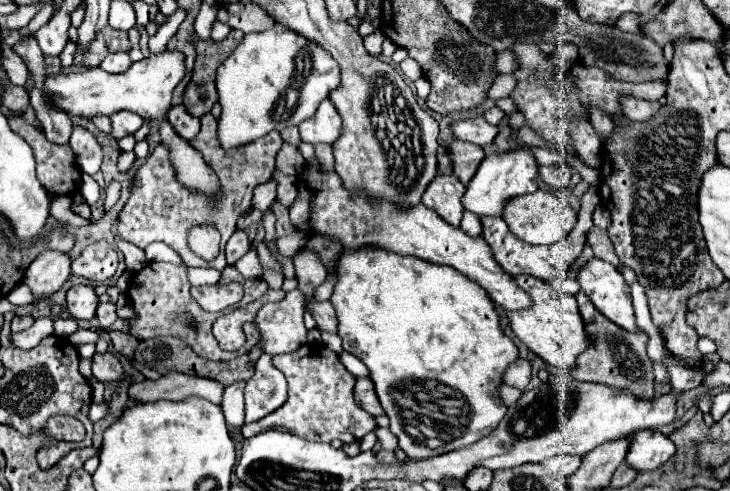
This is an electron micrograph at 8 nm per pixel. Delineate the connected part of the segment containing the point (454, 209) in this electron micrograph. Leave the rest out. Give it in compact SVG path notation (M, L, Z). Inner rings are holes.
M444 174L444 176L436 176L436 180L432 180L432 184L426 188L424 196L422 196L422 204L434 212L438 212L438 216L442 216L442 220L446 220L452 226L460 226L460 218L462 218L462 196L466 192L466 186L460 184L460 180L456 180L454 174Z

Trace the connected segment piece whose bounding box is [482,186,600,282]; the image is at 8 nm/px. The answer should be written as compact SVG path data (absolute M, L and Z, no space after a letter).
M590 186L584 192L584 196L580 198L580 210L578 210L578 224L576 224L576 228L564 240L560 240L556 244L550 244L550 246L534 246L534 244L528 244L528 242L516 238L502 218L492 218L492 216L484 216L482 218L482 228L484 228L482 236L490 244L490 248L494 252L494 258L498 260L498 264L508 274L512 274L512 276L528 274L528 276L540 278L544 282L552 282L556 278L564 278L568 274L568 270L572 268L572 264L576 262L576 258L582 254L584 242L586 242L586 234L594 226L592 224L592 212L598 206L598 202L600 202L598 190L594 186Z

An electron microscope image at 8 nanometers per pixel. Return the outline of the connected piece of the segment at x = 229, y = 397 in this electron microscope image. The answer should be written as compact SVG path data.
M236 382L224 390L220 408L224 412L226 424L230 428L242 428L244 424L244 398L242 398L244 382Z

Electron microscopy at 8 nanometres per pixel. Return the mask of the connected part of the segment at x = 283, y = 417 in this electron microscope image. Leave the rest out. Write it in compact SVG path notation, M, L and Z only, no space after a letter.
M304 344L296 352L280 354L272 358L272 364L286 376L288 380L288 400L276 412L264 416L254 424L244 424L242 436L256 436L264 430L282 428L300 438L308 438L314 442L332 442L334 438L342 442L362 440L368 432L376 428L374 418L362 410L352 398L352 388L356 378L342 366L336 352L326 348L324 344Z

